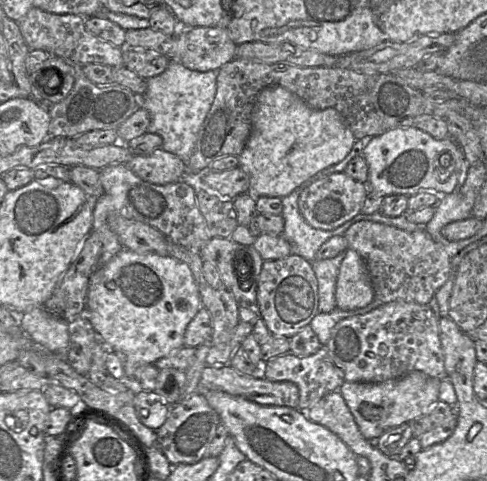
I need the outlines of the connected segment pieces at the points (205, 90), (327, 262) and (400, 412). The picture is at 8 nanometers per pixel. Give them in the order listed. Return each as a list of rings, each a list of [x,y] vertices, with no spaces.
[[[171,60],[164,72],[146,80],[147,89],[141,96],[140,108],[146,109],[151,117],[147,132],[158,134],[163,140],[161,148],[185,163],[194,152],[198,133],[215,98],[216,71],[191,70]]]
[[[341,252],[334,258],[314,260],[312,268],[318,284],[318,311],[331,312],[336,308],[335,289],[337,276],[345,252]]]
[[[412,371],[400,378],[380,383],[345,380],[339,391],[363,437],[374,441],[391,428],[427,415],[431,406],[438,400],[440,384],[441,380],[438,378],[430,377],[420,371]]]

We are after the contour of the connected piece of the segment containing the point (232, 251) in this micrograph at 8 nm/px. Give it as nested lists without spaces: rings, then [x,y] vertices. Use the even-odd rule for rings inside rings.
[[[212,237],[200,250],[200,255],[203,261],[211,262],[218,269],[222,287],[232,293],[239,305],[247,305],[254,308],[255,289],[242,292],[243,289],[241,289],[235,276],[234,257],[239,250],[251,255],[255,271],[261,271],[264,260],[253,245],[244,246],[232,241],[230,238]]]

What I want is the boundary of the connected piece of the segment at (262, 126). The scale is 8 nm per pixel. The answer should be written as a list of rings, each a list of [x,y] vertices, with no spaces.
[[[271,85],[262,89],[256,97],[251,115],[251,133],[244,149],[237,156],[238,167],[249,176],[248,193],[254,197],[283,198],[318,172],[342,161],[355,142],[354,134],[337,110],[312,108],[288,89],[279,85]]]

